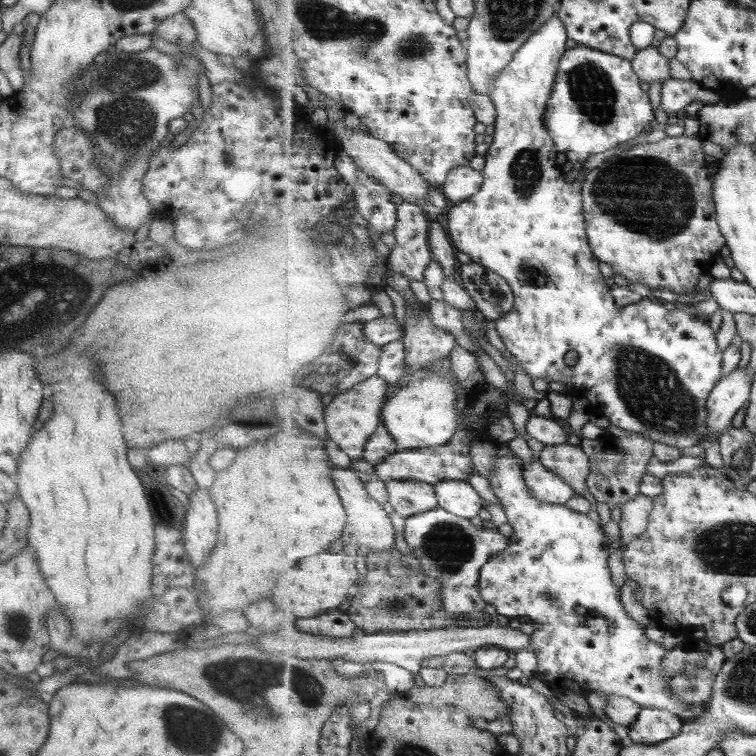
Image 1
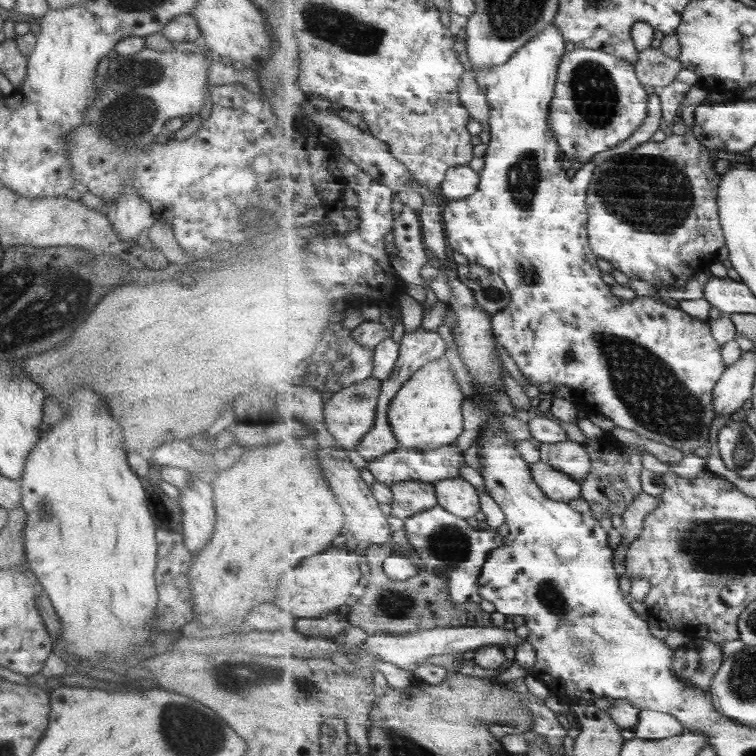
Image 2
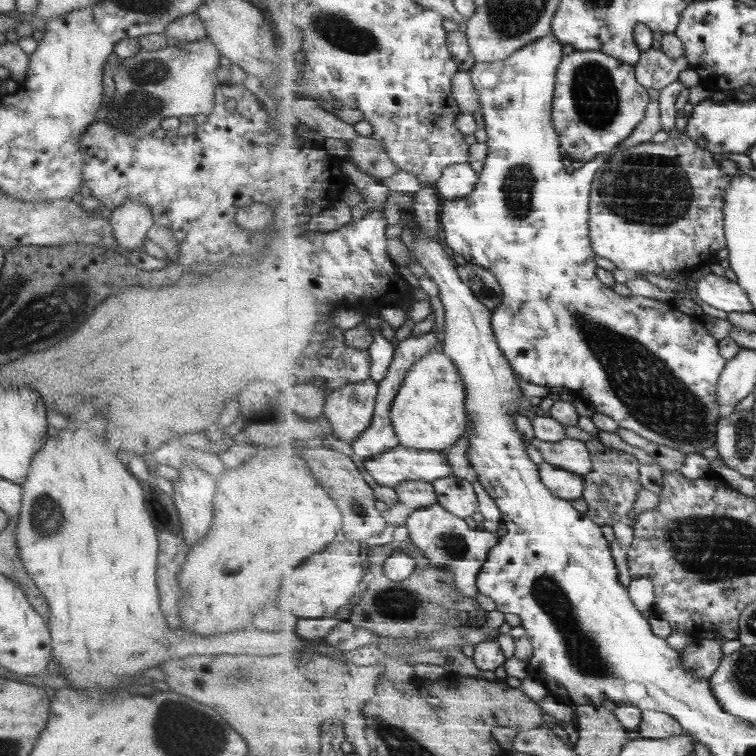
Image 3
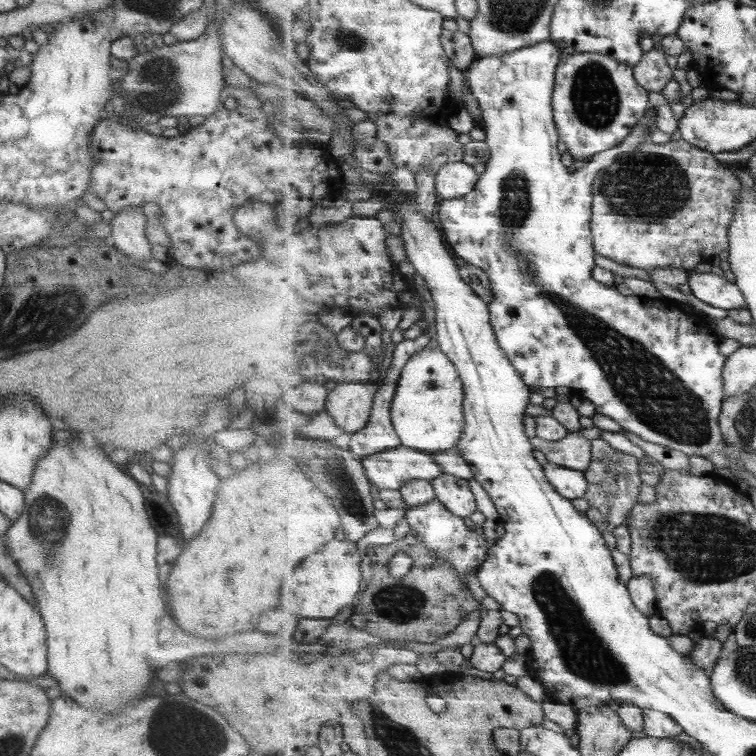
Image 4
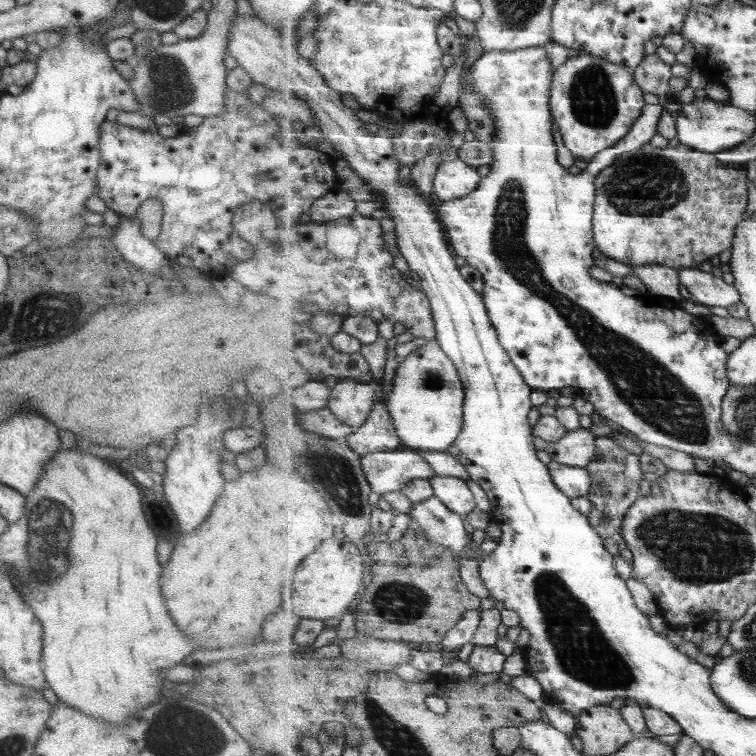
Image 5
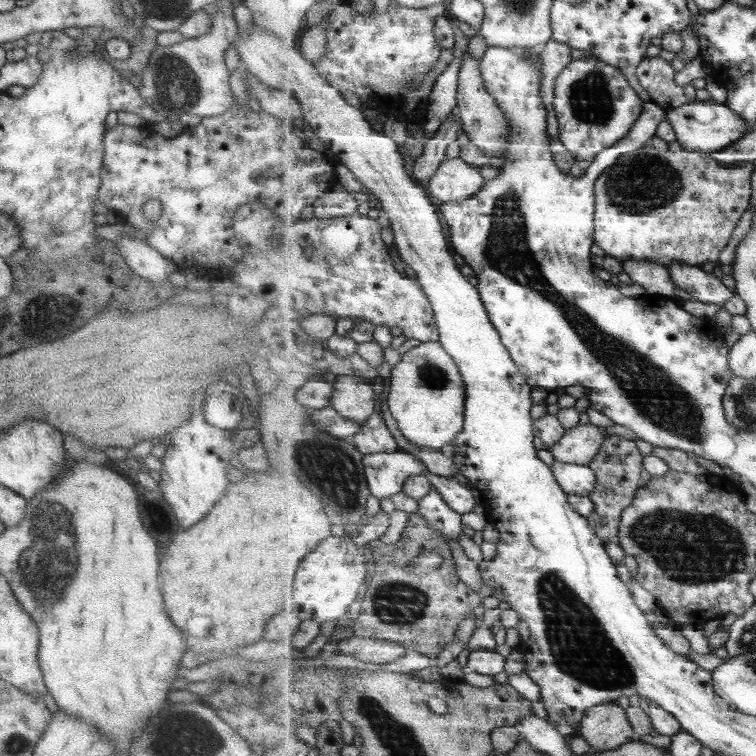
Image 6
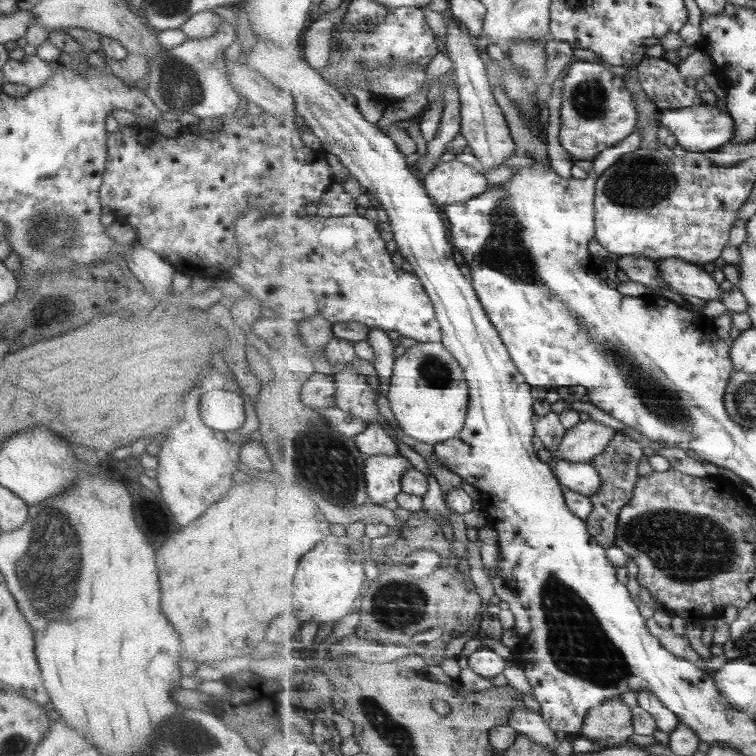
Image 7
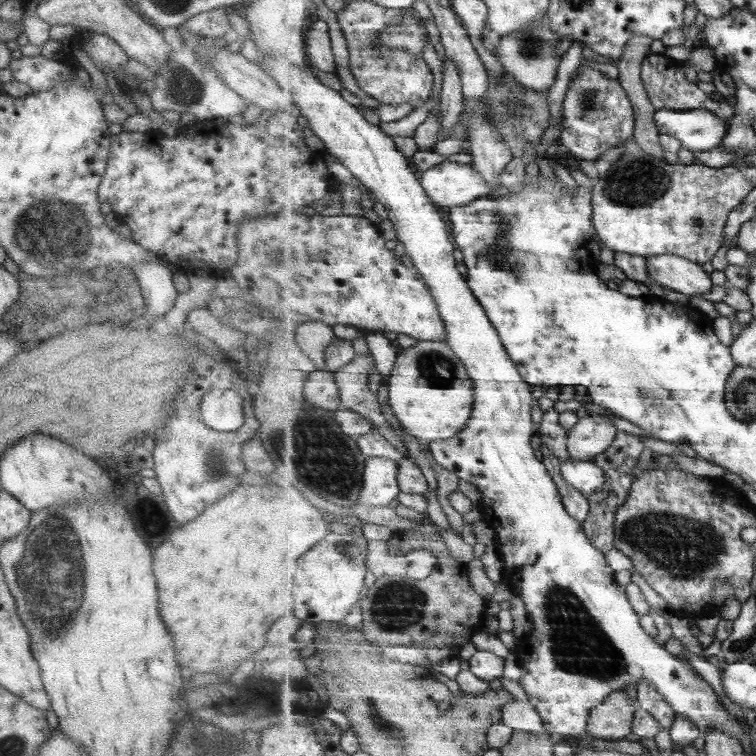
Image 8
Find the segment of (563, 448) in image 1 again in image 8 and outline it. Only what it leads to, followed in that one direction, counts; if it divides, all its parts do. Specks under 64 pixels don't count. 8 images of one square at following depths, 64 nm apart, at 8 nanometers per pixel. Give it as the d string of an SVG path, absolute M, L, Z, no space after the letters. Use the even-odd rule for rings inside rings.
M587 415L569 431L570 455L578 461L593 461L598 454L610 448L618 437L618 432L607 417Z

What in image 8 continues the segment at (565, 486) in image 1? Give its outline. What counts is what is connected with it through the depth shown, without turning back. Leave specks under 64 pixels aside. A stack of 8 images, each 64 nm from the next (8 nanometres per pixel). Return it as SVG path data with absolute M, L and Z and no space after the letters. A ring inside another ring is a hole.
M571 459L562 463L562 476L584 495L603 490L607 477L605 471L593 461Z

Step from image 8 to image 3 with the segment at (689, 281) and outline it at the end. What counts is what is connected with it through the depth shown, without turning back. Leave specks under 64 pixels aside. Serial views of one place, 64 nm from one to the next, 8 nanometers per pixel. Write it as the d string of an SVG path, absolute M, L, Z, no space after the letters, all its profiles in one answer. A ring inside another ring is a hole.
M707 273L695 280L697 299L729 314L731 312L755 312L753 302L736 281L725 276Z

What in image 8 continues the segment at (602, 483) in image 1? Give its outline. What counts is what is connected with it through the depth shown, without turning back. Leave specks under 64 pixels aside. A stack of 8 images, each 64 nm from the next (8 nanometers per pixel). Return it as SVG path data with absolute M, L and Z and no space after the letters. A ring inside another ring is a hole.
M619 431L618 437L610 448L594 458L594 461L605 471L607 480L603 490L586 495L590 502L590 514L583 523L583 529L595 547L599 548L599 551L603 552L605 556L609 551L615 549L617 510L619 510L619 505L623 504L630 495L632 484L635 482L631 472L634 472L635 465L640 462L643 450L645 450L645 444L639 436Z

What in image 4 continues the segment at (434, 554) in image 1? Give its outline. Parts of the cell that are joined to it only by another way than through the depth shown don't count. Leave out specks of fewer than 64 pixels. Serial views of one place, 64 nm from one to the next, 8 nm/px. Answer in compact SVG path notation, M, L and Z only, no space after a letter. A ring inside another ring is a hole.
M435 497L426 505L416 506L415 509L404 513L409 522L413 536L415 535L423 546L427 546L439 560L451 562L459 571L461 582L467 586L466 577L470 570L477 572L488 560L491 543L487 543L487 535L477 534L473 528L467 528L463 518L452 514L447 507Z

